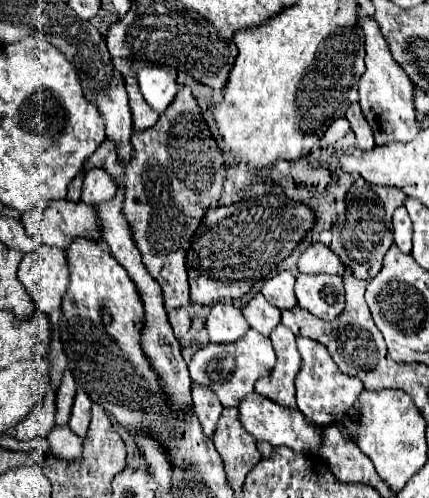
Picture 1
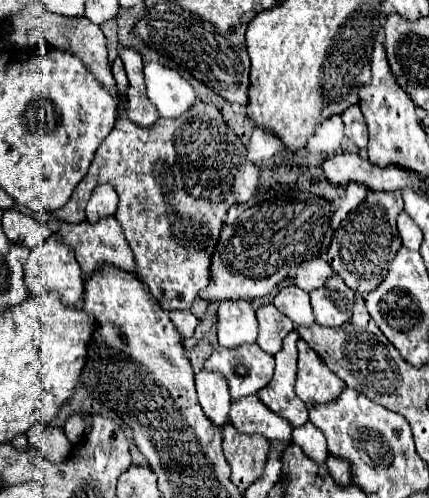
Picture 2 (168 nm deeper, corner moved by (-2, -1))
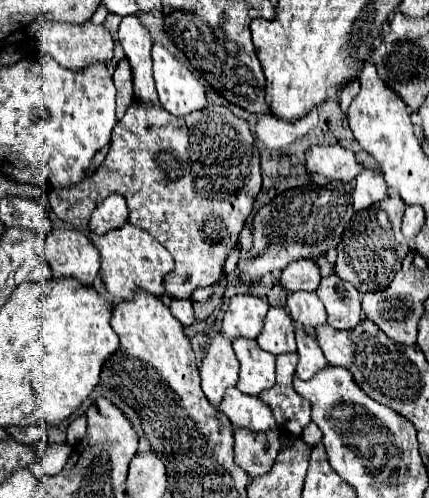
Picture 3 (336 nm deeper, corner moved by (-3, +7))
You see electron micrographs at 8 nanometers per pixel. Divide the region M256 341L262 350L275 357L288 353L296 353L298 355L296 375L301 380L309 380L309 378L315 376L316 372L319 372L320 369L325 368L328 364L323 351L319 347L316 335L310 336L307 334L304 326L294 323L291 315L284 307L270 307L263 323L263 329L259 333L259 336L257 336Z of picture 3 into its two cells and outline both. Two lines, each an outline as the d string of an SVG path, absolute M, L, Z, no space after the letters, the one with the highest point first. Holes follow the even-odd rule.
M270 307L256 341L262 350L275 357L296 353L294 321L286 308Z
M294 323L294 334L296 354L298 355L296 375L301 380L309 380L315 376L316 372L325 368L328 362L319 347L316 335L307 334L304 326L299 325L299 323Z

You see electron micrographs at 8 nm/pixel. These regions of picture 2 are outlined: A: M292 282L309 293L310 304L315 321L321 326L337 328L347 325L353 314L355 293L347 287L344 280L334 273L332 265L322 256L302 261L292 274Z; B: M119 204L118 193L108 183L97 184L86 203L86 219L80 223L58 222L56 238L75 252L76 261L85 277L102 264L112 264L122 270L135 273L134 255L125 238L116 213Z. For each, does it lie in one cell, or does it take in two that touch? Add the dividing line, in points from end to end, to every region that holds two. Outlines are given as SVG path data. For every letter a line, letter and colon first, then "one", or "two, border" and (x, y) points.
A: two, border (335, 273), (320, 287), (316, 287), (309, 293)
B: two, border (115, 215), (105, 215), (93, 221), (85, 220)

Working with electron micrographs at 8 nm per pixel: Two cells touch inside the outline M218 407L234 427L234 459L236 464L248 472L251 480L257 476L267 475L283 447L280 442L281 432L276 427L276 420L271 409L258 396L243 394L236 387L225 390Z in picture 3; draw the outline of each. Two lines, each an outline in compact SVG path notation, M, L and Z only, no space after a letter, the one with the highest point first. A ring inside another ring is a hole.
M236 387L225 390L218 407L220 412L231 421L234 429L265 432L276 428L276 420L271 409L258 396L243 394Z
M278 427L265 432L234 429L234 459L250 479L267 475L282 449Z

